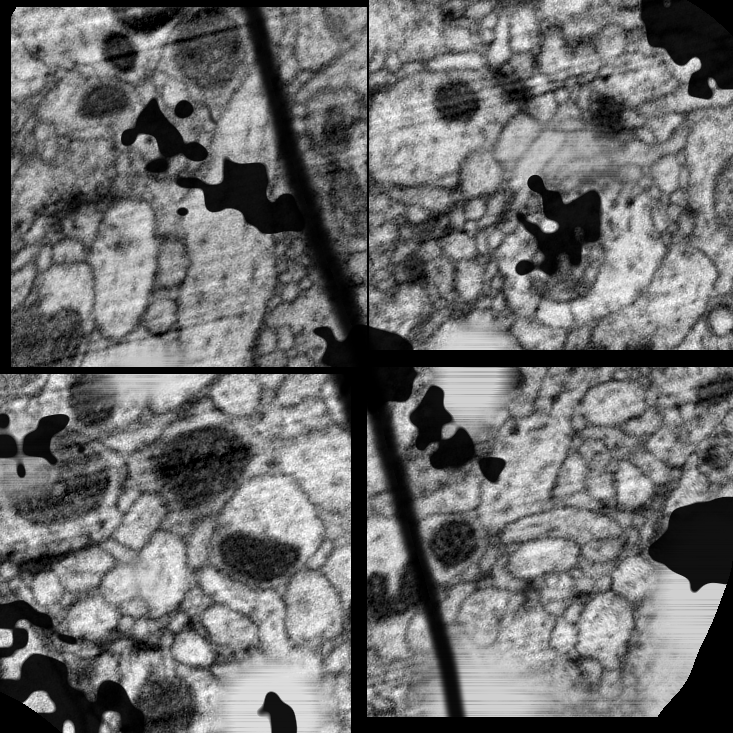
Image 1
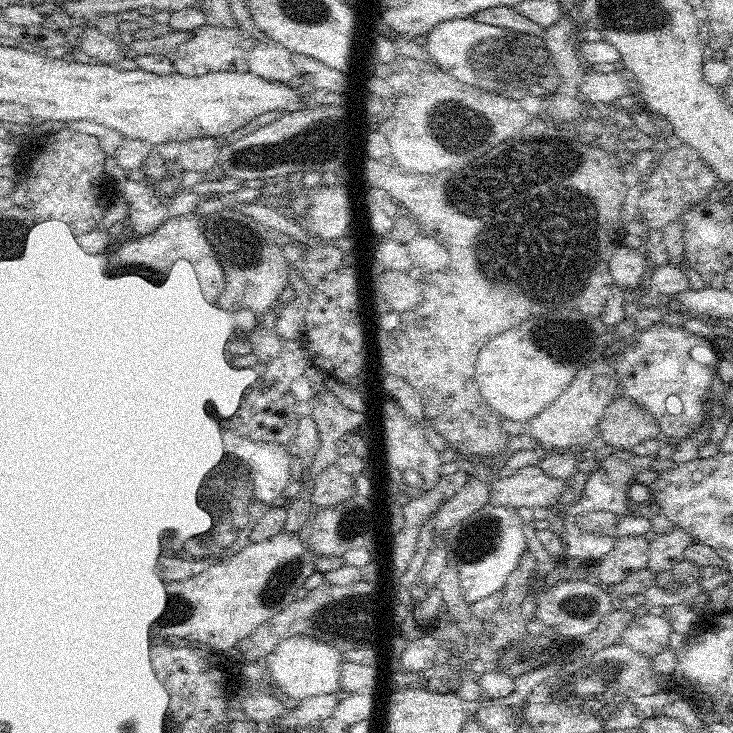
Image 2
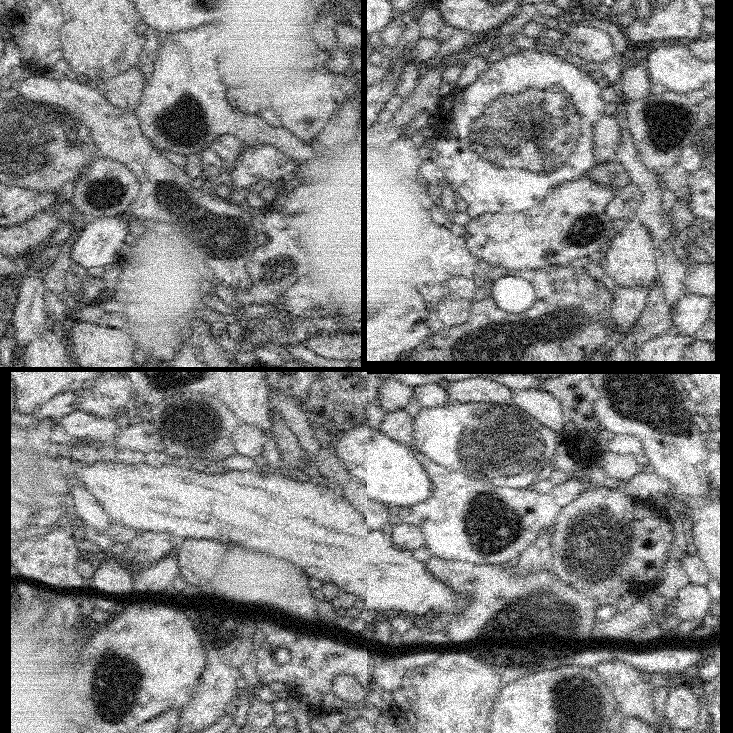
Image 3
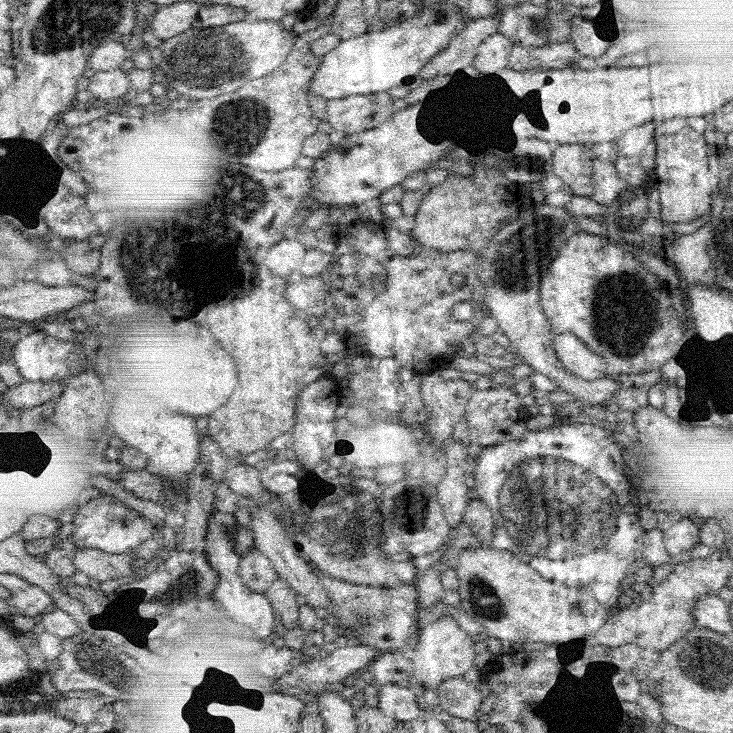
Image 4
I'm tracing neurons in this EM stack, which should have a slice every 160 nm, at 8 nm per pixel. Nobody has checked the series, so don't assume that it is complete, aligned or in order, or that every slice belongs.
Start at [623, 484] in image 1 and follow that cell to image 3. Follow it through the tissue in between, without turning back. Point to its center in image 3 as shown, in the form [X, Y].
[691, 313]

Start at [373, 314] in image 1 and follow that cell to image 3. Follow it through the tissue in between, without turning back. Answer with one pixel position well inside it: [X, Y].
[683, 18]

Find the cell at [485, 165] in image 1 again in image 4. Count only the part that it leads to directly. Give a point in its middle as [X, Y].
[585, 365]

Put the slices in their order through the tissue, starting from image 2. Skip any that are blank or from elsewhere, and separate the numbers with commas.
2, 4, 3, 1

